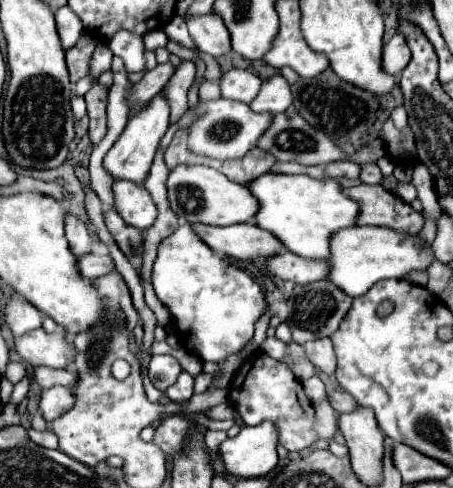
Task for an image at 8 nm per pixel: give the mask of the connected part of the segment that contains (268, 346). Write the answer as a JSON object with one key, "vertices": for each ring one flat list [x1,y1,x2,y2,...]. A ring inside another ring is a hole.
{"vertices":[[267,337,265,343,261,345,261,349,263,349,269,357,273,357,273,359,277,359,277,361,285,361,285,355,287,355,287,343,279,341,277,337]]}

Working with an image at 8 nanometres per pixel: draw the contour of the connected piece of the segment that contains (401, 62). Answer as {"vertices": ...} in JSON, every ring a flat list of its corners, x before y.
{"vertices":[[395,33,383,49,383,69,389,69,389,73,399,73,403,67,407,67,409,59,411,51,405,41,405,35]]}

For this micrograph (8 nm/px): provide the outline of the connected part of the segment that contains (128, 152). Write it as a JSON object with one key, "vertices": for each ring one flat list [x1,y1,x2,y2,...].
{"vertices":[[157,93,145,109,141,109,137,115,133,115,123,133,119,135,119,139,115,141,115,145,109,149,109,153,105,155,105,169,115,177,115,179,129,179,129,181,135,181,135,183,143,183,147,173,149,173,149,167,153,163,153,155,157,151,157,145,161,141,161,137,165,135,167,127,169,127,169,101,167,97,161,93]]}

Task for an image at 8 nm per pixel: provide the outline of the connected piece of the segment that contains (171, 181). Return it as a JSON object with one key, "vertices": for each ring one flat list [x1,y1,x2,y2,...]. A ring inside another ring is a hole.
{"vertices":[[177,165,169,171,167,179,167,197,173,213,187,223,205,223,205,225,235,225,237,221,217,221,217,219,253,219,257,211,257,201,251,197,245,185,229,181,223,173,203,167,203,165]]}

